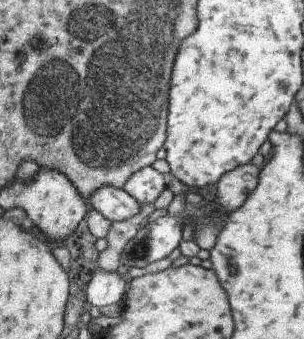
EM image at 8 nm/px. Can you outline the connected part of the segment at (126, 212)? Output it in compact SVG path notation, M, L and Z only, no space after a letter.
M103 186L90 197L90 206L107 220L127 220L139 212L140 204L122 188Z

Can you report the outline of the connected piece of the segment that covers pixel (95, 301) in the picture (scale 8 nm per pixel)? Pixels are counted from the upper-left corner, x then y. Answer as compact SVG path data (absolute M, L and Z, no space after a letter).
M97 267L90 274L85 299L97 308L109 306L109 304L120 304L121 296L126 290L127 279L126 274L122 277L117 271L110 272Z

